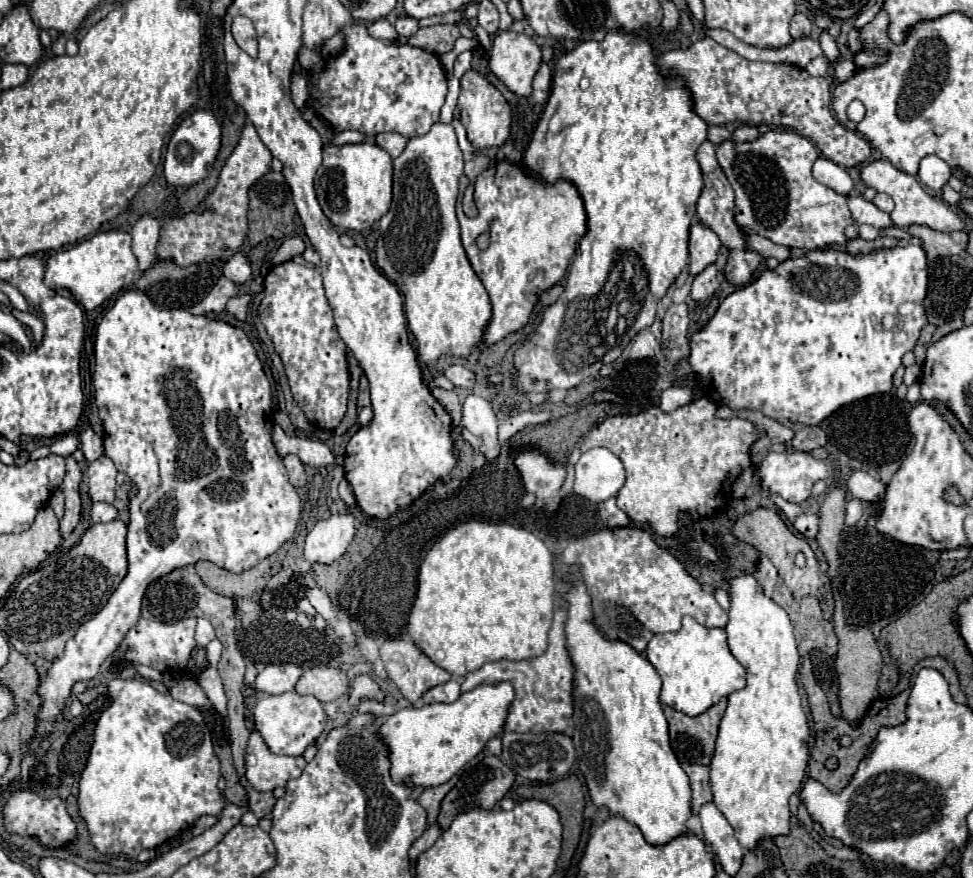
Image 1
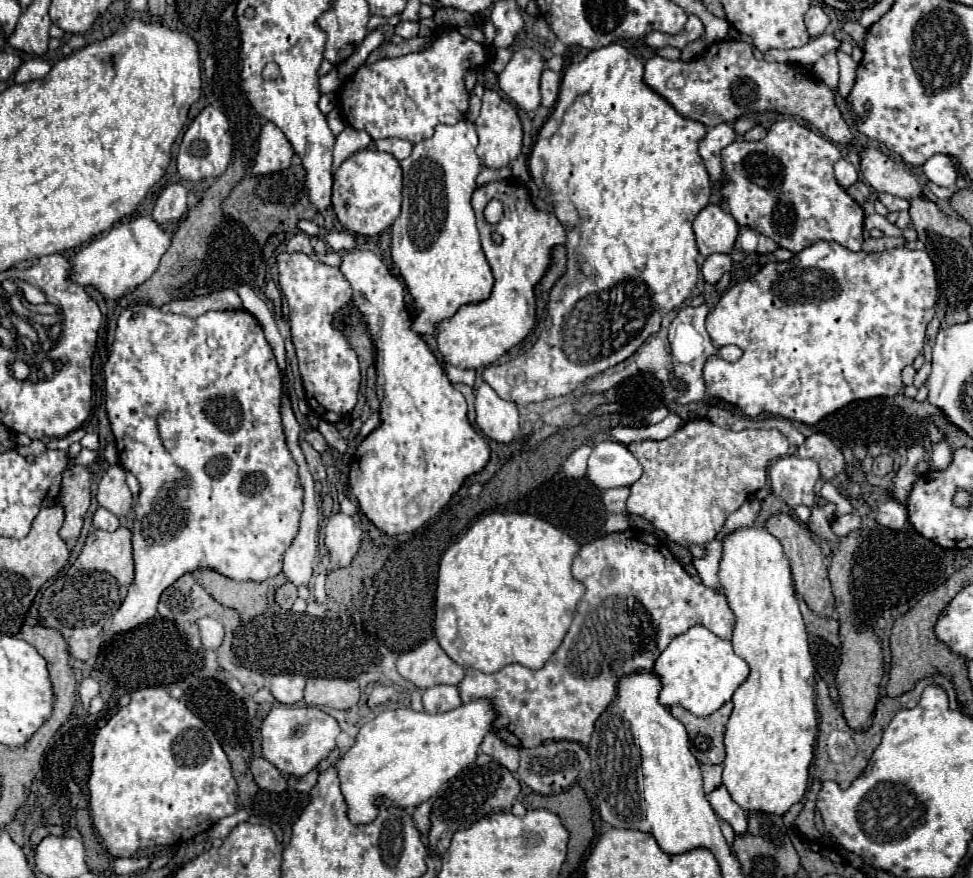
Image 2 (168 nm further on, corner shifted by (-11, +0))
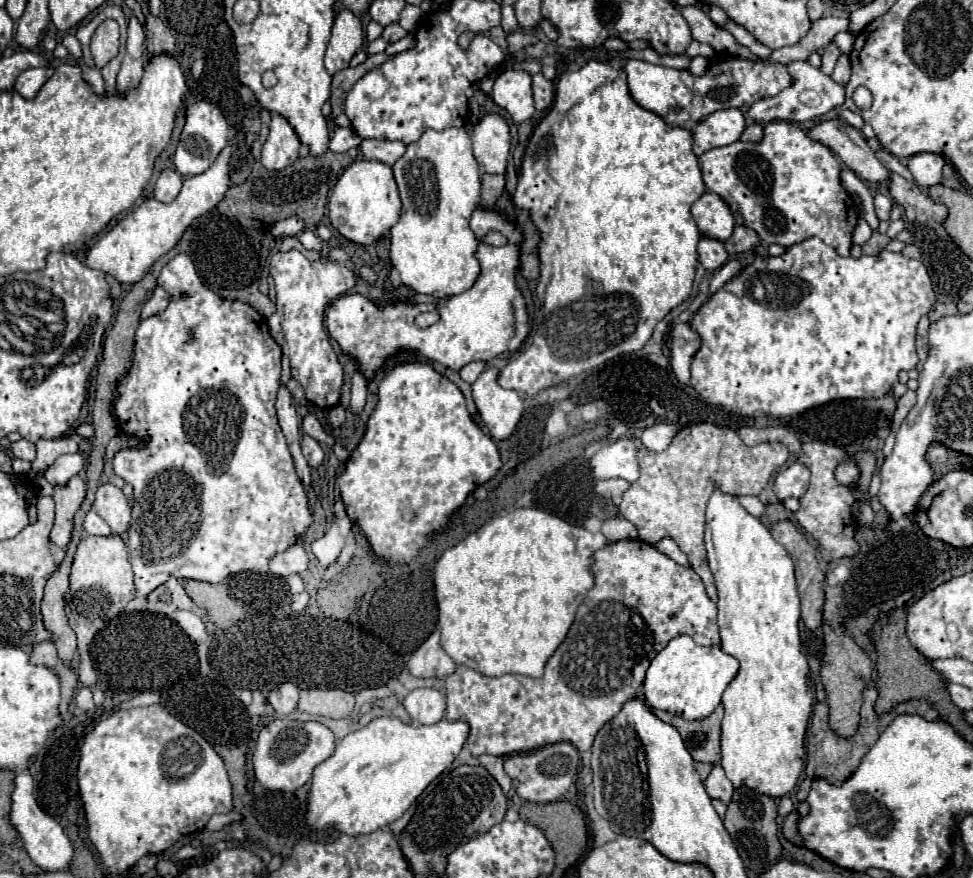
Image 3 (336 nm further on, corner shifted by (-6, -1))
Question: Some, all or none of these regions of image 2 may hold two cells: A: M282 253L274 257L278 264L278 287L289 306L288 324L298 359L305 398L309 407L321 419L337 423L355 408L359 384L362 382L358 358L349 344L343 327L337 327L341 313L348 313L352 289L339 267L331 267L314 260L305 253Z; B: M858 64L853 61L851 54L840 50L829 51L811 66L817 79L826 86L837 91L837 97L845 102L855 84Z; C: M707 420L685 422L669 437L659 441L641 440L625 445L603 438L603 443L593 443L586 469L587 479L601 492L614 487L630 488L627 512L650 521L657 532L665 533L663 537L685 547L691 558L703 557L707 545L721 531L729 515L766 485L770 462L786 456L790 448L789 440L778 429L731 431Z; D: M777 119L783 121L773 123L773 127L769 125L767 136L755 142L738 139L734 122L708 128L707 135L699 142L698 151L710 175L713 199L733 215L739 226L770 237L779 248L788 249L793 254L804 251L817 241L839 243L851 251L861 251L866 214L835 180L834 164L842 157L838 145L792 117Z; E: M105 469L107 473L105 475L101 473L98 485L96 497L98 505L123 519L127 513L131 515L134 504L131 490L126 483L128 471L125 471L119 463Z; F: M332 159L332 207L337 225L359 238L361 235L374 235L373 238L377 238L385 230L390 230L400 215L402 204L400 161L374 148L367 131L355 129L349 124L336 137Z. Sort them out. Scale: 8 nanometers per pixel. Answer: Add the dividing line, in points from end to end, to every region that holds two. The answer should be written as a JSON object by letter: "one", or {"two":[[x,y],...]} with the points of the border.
{"A":"one","B":{"two":[[836,51],[835,56],[839,70],[837,90]]},"C":{"two":[[627,445],[628,450],[638,460],[642,470],[640,477],[630,487]]},"D":{"two":[[736,138],[720,152],[723,174],[727,180],[720,190],[725,198],[725,206]]},"E":"one","F":{"two":[[372,147],[356,150],[334,172]]}}

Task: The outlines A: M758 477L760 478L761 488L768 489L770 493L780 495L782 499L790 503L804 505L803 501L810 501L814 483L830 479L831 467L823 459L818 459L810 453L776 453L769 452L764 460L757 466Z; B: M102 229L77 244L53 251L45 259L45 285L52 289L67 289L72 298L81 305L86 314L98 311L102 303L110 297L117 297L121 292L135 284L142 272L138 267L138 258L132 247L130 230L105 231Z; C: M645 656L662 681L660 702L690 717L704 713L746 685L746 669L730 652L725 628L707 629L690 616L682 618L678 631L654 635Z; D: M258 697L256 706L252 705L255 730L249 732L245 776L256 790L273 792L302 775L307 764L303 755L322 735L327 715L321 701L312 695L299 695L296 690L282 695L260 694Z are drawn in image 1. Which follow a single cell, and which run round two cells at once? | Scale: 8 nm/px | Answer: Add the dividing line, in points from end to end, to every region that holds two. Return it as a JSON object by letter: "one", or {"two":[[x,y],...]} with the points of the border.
{"A":"one","B":"one","C":"one","D":{"two":[[255,729],[267,748],[272,752],[294,757],[302,756]]}}

